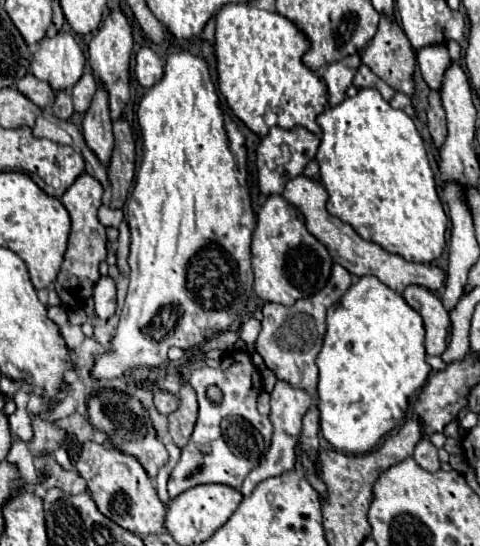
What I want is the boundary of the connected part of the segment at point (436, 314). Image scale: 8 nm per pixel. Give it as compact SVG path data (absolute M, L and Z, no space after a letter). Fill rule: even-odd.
M411 285L403 291L405 301L421 313L423 321L425 321L425 349L427 355L441 355L447 349L449 343L449 335L451 335L451 321L449 321L449 313L443 307L441 299L437 299L431 291L427 291L425 287L419 285Z

